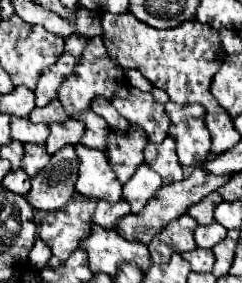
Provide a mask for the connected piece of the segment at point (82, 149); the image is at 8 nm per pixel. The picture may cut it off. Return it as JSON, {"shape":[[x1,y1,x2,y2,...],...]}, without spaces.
{"shape":[[81,142,75,146,77,158,79,158,79,172,75,190,81,196,93,198,93,200,107,200,107,202,119,202,121,196,121,182,117,180,109,158,105,152,95,152,93,148,83,146]]}

